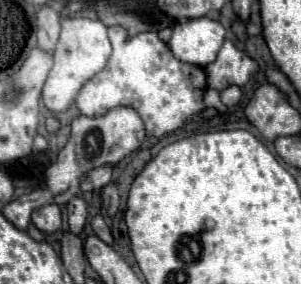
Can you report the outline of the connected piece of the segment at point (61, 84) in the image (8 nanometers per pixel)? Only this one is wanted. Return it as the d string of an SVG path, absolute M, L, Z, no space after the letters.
M69 17L61 21L61 37L55 47L55 63L47 75L47 81L43 85L43 105L51 113L63 113L67 111L81 87L99 73L111 55L111 43L107 37L107 27L89 17Z

